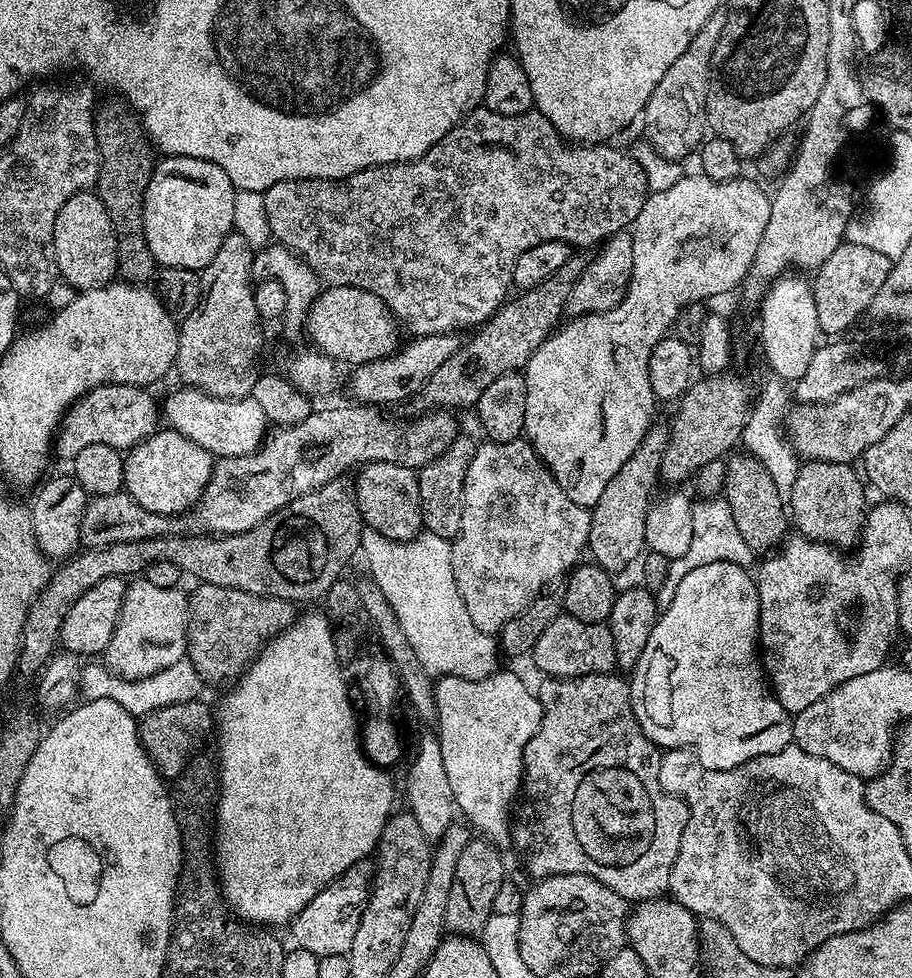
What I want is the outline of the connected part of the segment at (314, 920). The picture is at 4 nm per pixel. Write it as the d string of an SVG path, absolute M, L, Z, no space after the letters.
M360 860L337 880L330 882L330 886L317 894L290 922L291 943L302 950L310 950L310 954L319 957L330 954L347 956L350 946L354 946L354 934L358 934L358 922L368 904L368 895L372 892L373 875L373 861Z

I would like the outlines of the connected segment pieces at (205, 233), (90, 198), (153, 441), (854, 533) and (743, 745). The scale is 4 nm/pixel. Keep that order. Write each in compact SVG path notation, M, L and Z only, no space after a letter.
M165 155L164 161L157 163L152 170L150 186L144 192L144 233L160 268L185 268L186 270L203 270L218 254L218 246L233 231L234 198L238 189L226 178L222 166L206 162L202 158L189 156Z
M95 191L79 192L70 197L54 218L54 258L59 279L65 280L77 293L89 292L117 279L116 239L110 214Z
M158 430L141 444L127 449L123 491L147 512L178 516L187 512L202 494L212 473L213 463L212 453L198 446L198 442L190 442L190 438L171 430Z
M809 460L797 467L794 486L790 493L790 520L799 535L805 536L807 540L831 544L840 550L851 549L859 541L860 534L864 530L866 515L866 503L864 504L866 484L861 473L857 469L855 472L854 469L852 464L822 462L821 460Z
M710 562L706 566L698 566L691 574L686 574L674 590L674 602L657 615L654 630L650 630L650 639L646 641L646 650L642 650L642 658L638 658L635 668L630 673L630 687L632 689L632 709L636 715L638 726L657 748L687 748L697 756L710 770L730 770L734 766L742 766L754 758L762 758L766 754L778 754L788 744L793 743L793 717L778 702L772 691L762 663L761 653L758 651L760 639L760 603L758 590L753 573L742 566L734 566L734 562Z

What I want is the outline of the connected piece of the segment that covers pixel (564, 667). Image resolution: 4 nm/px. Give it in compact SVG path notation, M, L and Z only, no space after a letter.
M561 614L550 622L550 626L546 627L532 648L530 660L544 671L545 677L557 680L590 674L612 674L617 671L614 638L610 638L607 623L582 622L567 614Z

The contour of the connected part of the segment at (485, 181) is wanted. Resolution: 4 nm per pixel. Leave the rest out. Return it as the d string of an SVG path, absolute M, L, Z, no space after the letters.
M481 106L463 116L437 144L426 150L426 154L416 160L409 160L407 164L379 164L355 172L345 180L283 180L270 186L263 193L266 218L270 222L272 240L304 259L325 285L337 284L370 290L370 294L382 298L388 311L405 329L408 327L412 334L430 336L441 332L455 333L460 330L456 328L472 330L489 320L500 309L500 305L505 303L512 288L514 262L518 262L518 257L526 254L526 250L539 246L542 242L562 242L584 250L587 244L599 245L608 237L625 231L636 221L650 195L648 176L634 157L608 147L612 146L607 143L573 146L545 116L535 110L507 116Z

